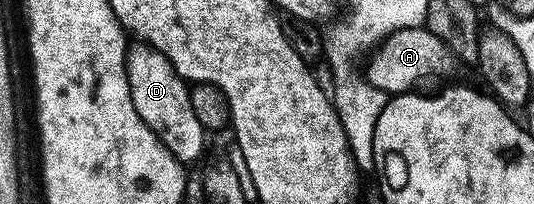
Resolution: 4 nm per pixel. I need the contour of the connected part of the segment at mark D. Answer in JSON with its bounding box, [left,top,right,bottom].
[126,41,208,165]

